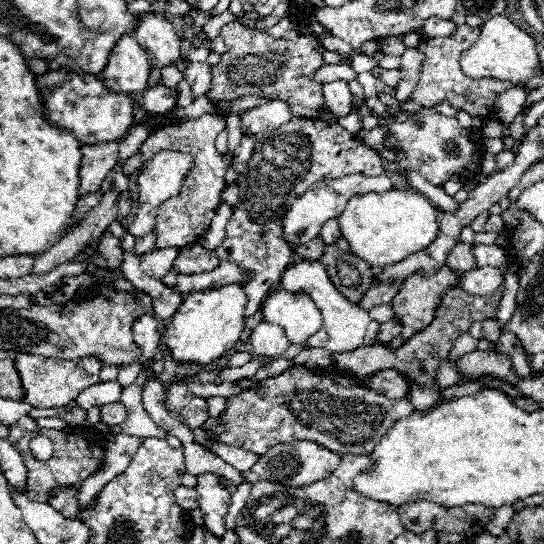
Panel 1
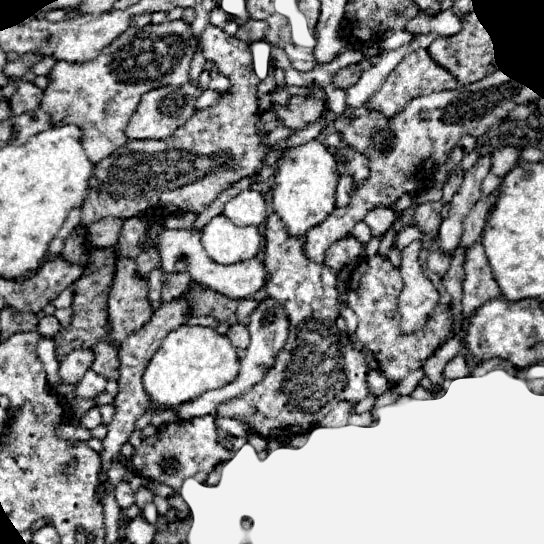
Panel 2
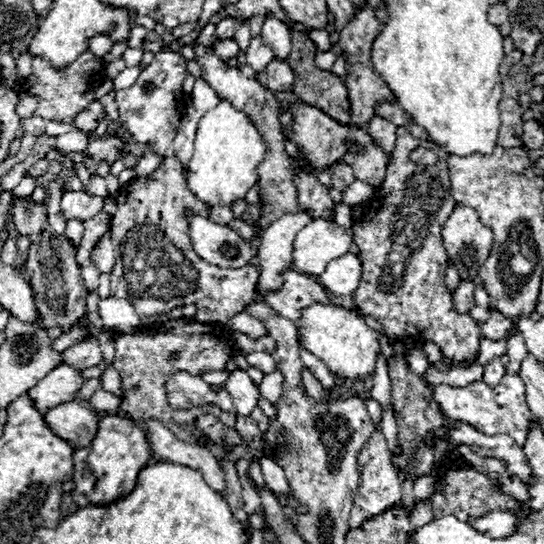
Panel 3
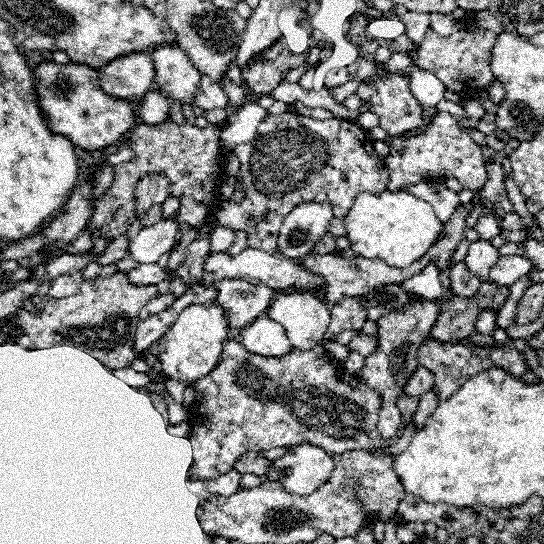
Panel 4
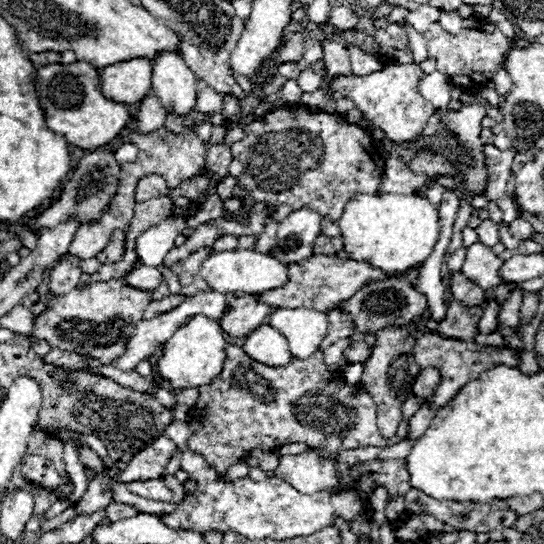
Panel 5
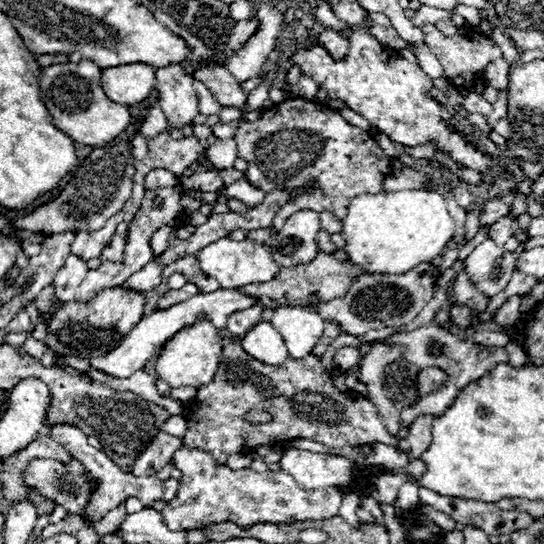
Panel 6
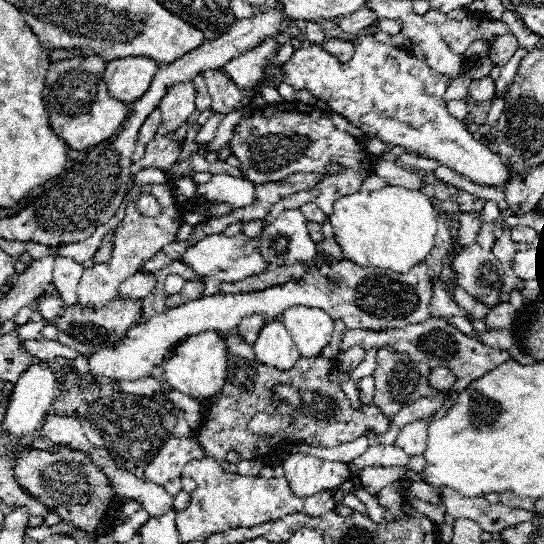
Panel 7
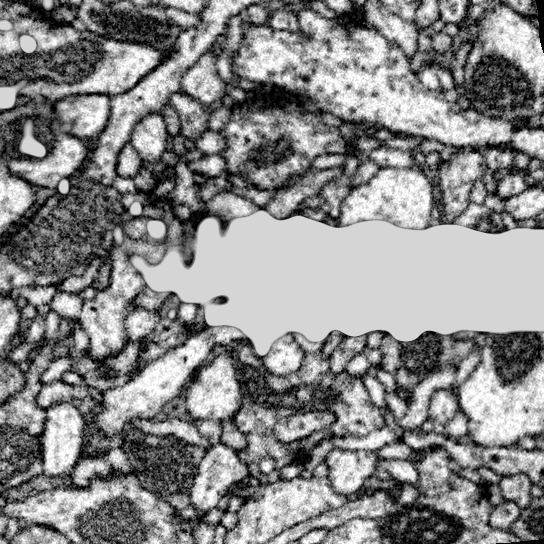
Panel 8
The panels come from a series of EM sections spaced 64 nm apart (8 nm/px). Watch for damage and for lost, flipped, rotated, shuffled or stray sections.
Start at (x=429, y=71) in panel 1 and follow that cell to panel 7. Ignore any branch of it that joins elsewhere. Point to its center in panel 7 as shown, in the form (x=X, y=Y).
(x=462, y=34)

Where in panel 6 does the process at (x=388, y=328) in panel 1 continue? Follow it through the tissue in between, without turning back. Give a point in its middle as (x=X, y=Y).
(x=345, y=359)

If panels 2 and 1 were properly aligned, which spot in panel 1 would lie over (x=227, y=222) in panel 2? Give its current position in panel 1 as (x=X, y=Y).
(x=289, y=337)

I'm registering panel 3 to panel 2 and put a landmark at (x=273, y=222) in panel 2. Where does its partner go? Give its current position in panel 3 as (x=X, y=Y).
(x=314, y=291)

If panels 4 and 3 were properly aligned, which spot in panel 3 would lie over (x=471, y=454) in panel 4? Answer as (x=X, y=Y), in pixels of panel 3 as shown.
(x=448, y=77)

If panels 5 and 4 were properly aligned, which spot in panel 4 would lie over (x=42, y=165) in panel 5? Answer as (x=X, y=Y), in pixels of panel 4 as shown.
(x=46, y=169)

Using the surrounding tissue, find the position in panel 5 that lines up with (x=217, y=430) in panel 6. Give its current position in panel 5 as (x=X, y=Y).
(x=220, y=434)

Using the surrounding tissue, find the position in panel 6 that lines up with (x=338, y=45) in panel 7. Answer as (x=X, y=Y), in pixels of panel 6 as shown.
(x=335, y=31)

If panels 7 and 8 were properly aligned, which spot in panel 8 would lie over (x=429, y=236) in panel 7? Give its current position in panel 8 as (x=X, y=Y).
(x=425, y=208)

